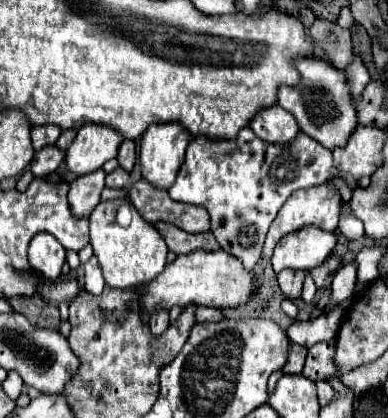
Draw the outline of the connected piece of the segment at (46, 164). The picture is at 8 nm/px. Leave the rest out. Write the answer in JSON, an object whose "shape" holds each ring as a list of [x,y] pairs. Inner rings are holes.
{"shape":[[[56,144],[52,146],[46,146],[42,148],[40,152],[34,154],[32,162],[30,162],[30,172],[38,178],[38,176],[46,176],[46,174],[52,174],[58,170],[58,166],[62,164],[66,152],[60,150]]]}

